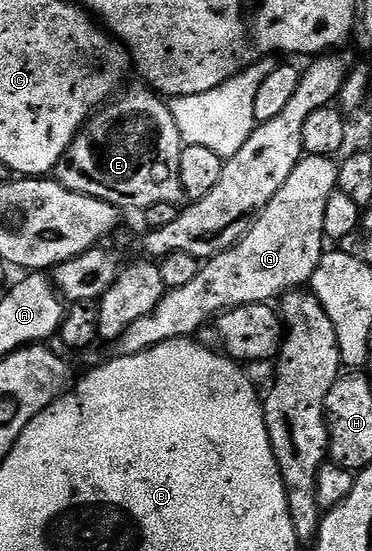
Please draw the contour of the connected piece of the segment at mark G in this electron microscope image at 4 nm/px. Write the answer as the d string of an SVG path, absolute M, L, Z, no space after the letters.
M304 155L303 159L300 160L299 165L293 170L293 174L289 174L289 178L285 178L285 186L281 186L281 190L277 190L277 194L273 194L273 198L264 206L262 212L258 213L254 217L251 229L238 240L229 250L225 250L221 254L217 254L211 260L206 261L200 267L197 278L193 278L193 282L188 282L186 286L180 288L173 288L164 291L161 302L157 302L157 306L153 311L145 318L139 318L137 322L133 322L133 326L129 326L129 330L125 330L125 334L119 337L117 341L118 351L124 356L132 356L138 352L144 352L147 348L157 346L161 342L166 340L182 340L184 338L191 338L196 335L195 331L206 322L207 319L210 321L212 318L218 317L224 312L228 312L231 308L237 306L245 306L246 304L265 304L274 301L276 298L282 297L283 293L292 290L302 289L304 286L310 285L313 274L317 270L317 266L321 262L325 251L325 237L323 231L325 230L325 202L329 202L329 198L339 187L339 166L334 159L325 156L309 156Z

